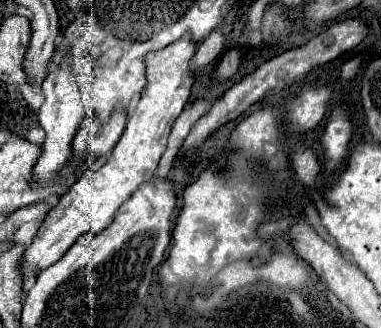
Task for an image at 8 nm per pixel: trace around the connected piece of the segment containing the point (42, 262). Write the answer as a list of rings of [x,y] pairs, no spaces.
[[[183,35],[169,47],[147,55],[147,85],[139,101],[131,109],[125,133],[113,149],[113,155],[105,165],[97,169],[87,169],[79,177],[79,181],[59,199],[59,203],[53,207],[53,213],[49,213],[49,217],[39,227],[35,241],[25,251],[21,271],[27,263],[37,265],[39,269],[49,267],[59,261],[81,235],[101,233],[103,229],[107,229],[121,203],[131,197],[133,189],[137,189],[141,181],[147,181],[147,177],[153,177],[161,155],[165,153],[171,127],[191,95],[195,71],[191,69],[189,61],[197,53],[197,49],[199,41],[193,41],[189,35]]]

